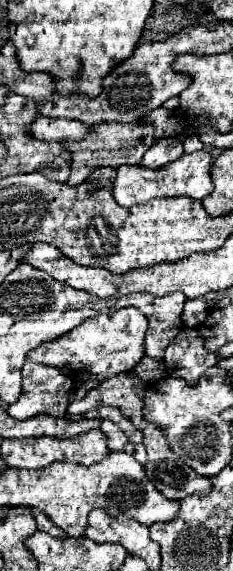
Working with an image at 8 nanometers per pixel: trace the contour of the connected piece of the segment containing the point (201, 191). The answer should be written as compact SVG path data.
M197 150L193 154L183 154L175 162L163 166L163 168L145 168L141 164L135 166L119 166L117 168L117 178L113 184L113 196L119 206L131 208L135 204L145 204L153 198L171 198L171 196L189 196L195 200L205 198L213 190L213 180L211 180L211 152L209 150Z

